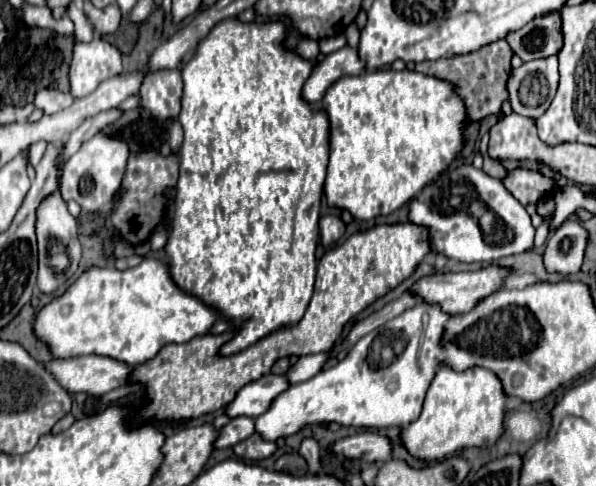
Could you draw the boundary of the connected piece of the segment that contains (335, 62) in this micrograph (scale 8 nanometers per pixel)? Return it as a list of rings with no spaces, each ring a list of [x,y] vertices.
[[[348,45],[334,53],[324,55],[322,61],[314,63],[310,77],[304,83],[304,89],[302,89],[304,101],[310,103],[310,107],[320,103],[326,89],[334,81],[338,81],[342,75],[360,75],[364,71],[364,67],[366,65],[360,61],[356,49],[352,49]]]

